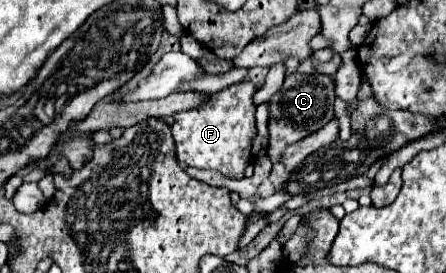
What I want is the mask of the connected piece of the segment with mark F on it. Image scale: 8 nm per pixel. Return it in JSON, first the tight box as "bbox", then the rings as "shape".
{"bbox":[171,81,257,179],"shape":[[[243,81],[215,93],[213,99],[203,103],[199,109],[177,113],[177,121],[171,125],[177,143],[177,159],[187,163],[189,167],[211,169],[229,179],[243,179],[247,165],[253,163],[251,149],[253,139],[257,137],[253,103],[255,91],[257,89],[251,81]]]}

